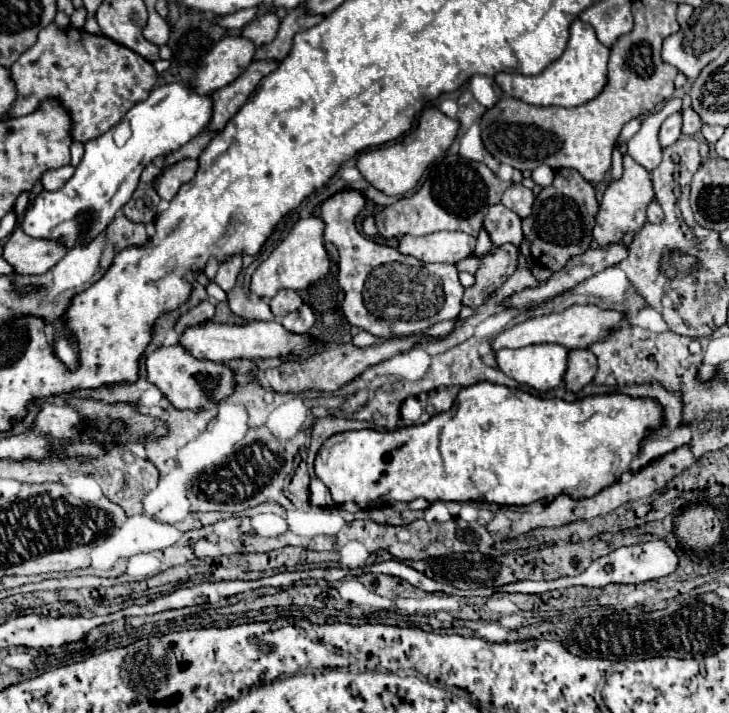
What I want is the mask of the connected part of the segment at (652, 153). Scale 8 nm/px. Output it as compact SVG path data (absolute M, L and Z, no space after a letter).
M672 98L670 102L666 102L666 106L658 112L658 114L652 114L648 116L640 130L628 140L626 144L626 152L640 164L644 166L648 172L654 170L660 160L662 160L662 148L658 144L658 130L660 130L660 124L674 112L678 112L682 108L682 100L680 98Z

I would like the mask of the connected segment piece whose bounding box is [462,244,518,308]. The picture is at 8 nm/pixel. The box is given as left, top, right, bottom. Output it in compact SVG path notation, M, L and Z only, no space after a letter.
M504 244L494 254L486 254L476 272L476 284L466 288L462 304L470 308L480 308L488 302L490 296L496 294L496 290L512 276L516 268L518 248L514 244Z

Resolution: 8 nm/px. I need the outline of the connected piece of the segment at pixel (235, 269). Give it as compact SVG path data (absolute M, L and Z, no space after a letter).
M232 256L230 260L222 262L220 268L218 268L218 274L216 274L216 284L224 290L224 292L230 292L236 284L236 278L242 270L242 256Z

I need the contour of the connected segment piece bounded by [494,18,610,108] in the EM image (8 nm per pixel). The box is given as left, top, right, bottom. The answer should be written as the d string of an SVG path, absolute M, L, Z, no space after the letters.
M576 18L570 26L570 40L564 54L556 62L552 62L544 72L540 72L538 76L500 72L494 76L494 80L506 96L518 98L526 104L572 108L594 100L604 90L608 82L608 58L610 58L610 48L606 48L594 36L594 28L590 28L590 24Z

